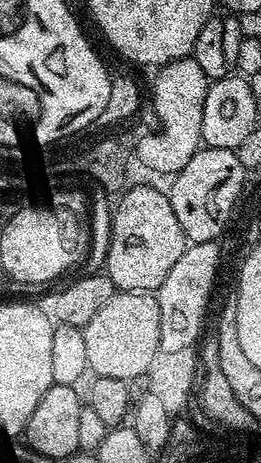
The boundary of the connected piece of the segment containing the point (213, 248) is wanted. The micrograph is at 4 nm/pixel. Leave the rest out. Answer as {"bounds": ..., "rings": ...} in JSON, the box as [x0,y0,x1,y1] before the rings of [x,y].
{"bounds":[154,241,221,351],"rings":[[[215,241],[209,243],[191,243],[182,253],[177,261],[177,265],[173,265],[173,269],[169,269],[169,273],[165,277],[165,281],[161,281],[159,290],[154,292],[155,300],[159,306],[159,351],[179,350],[182,347],[195,347],[200,342],[201,332],[199,330],[203,327],[203,318],[207,315],[207,302],[211,299],[211,290],[215,287],[215,274],[219,271],[219,255],[221,255],[221,248]]]}

